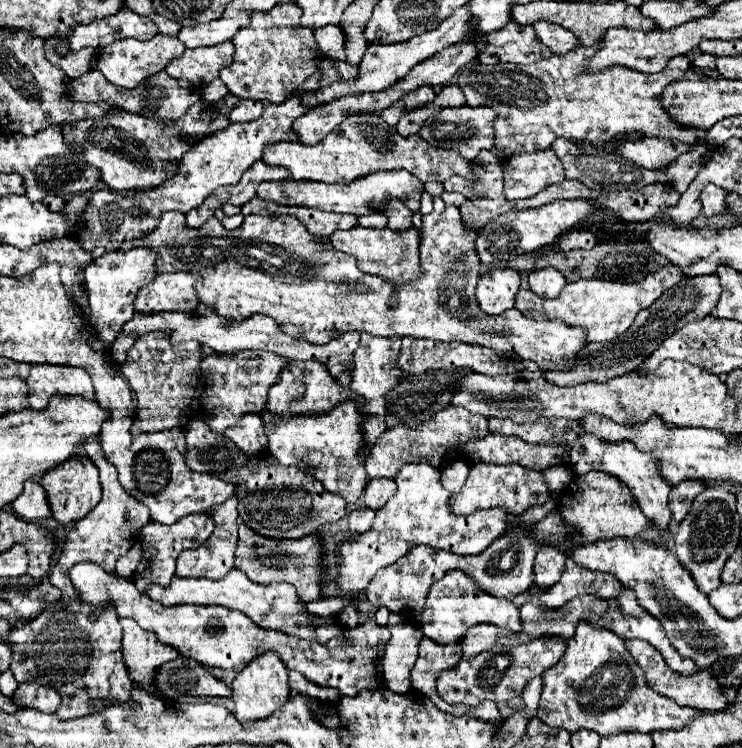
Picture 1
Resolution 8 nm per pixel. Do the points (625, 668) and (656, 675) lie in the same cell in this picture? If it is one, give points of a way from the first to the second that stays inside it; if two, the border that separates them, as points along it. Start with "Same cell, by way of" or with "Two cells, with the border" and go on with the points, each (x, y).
Two cells, with the border (623, 639), (625, 648), (635, 659), (635, 662), (644, 670), (647, 684), (655, 692), (668, 696), (679, 706), (692, 706), (702, 711)

